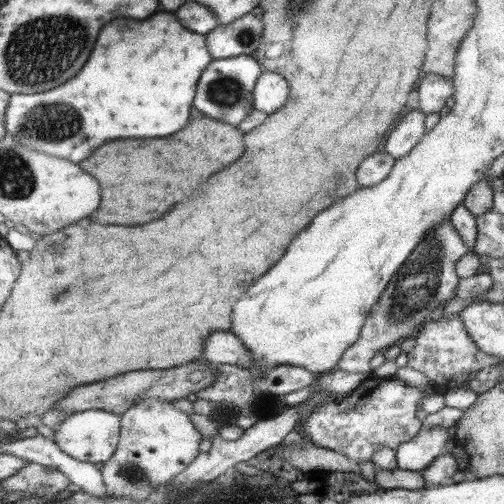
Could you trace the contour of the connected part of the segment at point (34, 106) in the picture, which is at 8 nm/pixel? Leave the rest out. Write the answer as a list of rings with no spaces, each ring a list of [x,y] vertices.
[[[161,10],[152,14],[152,20],[112,20],[112,24],[100,32],[96,52],[92,52],[92,60],[84,64],[84,72],[80,72],[76,80],[68,80],[68,84],[60,84],[60,88],[47,92],[13,93],[10,96],[5,111],[7,134],[14,136],[24,147],[80,164],[104,142],[118,138],[170,136],[182,130],[190,122],[198,76],[207,70],[214,57],[208,48],[207,37],[182,26],[174,16],[170,11]]]

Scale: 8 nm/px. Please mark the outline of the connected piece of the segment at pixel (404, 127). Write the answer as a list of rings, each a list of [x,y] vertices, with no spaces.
[[[419,109],[412,110],[407,116],[404,116],[404,119],[400,120],[400,124],[396,126],[396,130],[388,136],[388,142],[384,144],[383,151],[394,159],[408,155],[422,135],[426,133],[426,117]]]

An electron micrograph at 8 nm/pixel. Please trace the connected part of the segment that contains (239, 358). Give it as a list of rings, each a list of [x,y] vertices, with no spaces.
[[[216,330],[204,340],[204,352],[202,354],[202,359],[214,365],[226,362],[228,365],[250,371],[250,368],[253,368],[255,364],[252,351],[244,346],[238,335],[224,332],[224,330]]]

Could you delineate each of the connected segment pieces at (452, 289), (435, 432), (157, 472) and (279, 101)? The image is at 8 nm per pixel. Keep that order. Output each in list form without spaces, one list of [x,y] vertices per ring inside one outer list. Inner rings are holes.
[[[451,220],[445,221],[434,231],[428,231],[428,234],[423,236],[423,240],[420,240],[420,244],[416,246],[412,255],[408,256],[407,262],[399,268],[399,272],[396,272],[391,283],[388,284],[387,290],[383,292],[379,302],[375,304],[371,314],[368,315],[367,323],[364,324],[363,334],[351,347],[344,351],[344,357],[339,361],[339,365],[335,370],[344,370],[344,372],[349,373],[370,372],[370,360],[378,352],[384,352],[386,348],[406,341],[409,336],[415,337],[417,331],[422,328],[422,324],[429,320],[430,313],[435,308],[438,308],[442,302],[447,302],[455,297],[458,281],[460,281],[460,276],[456,274],[456,261],[459,261],[466,253],[470,253],[470,248],[464,244],[462,236],[456,232]]]
[[[430,426],[422,428],[414,439],[402,443],[395,450],[398,469],[420,470],[430,466],[430,462],[445,453],[445,444],[450,439],[448,428]]]
[[[146,398],[121,416],[122,434],[118,450],[100,470],[111,496],[142,502],[156,486],[170,482],[195,460],[200,454],[198,446],[204,436],[188,414],[158,398]]]
[[[263,70],[258,83],[255,85],[254,106],[255,110],[272,115],[280,110],[288,100],[288,82],[278,72]]]

